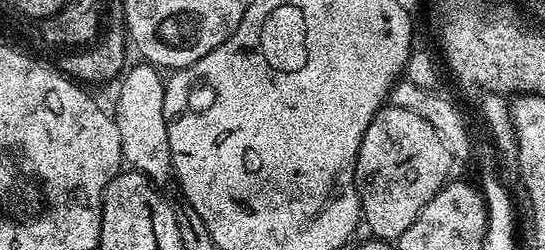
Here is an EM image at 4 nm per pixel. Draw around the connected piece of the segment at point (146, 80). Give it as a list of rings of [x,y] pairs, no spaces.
[[[140,61],[138,65],[132,65],[122,75],[118,83],[120,86],[119,95],[115,98],[115,110],[113,109],[117,132],[121,136],[123,160],[130,169],[138,174],[144,174],[150,182],[170,183],[173,171],[169,152],[169,132],[165,128],[165,78],[149,62]]]

